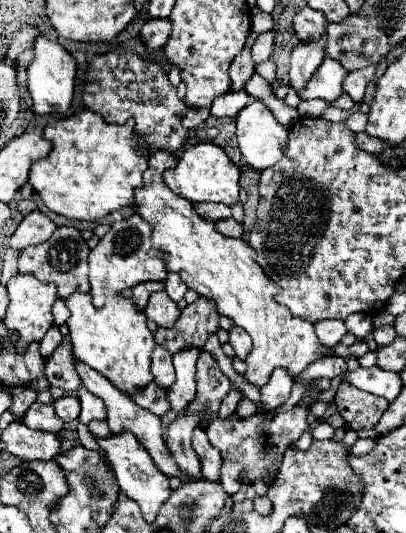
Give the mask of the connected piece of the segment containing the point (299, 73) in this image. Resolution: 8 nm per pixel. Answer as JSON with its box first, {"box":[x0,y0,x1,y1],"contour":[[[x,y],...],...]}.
{"box":[290,34,326,92],"contour":[[[322,34],[318,40],[300,42],[292,50],[290,60],[290,86],[298,92],[312,78],[312,72],[322,64],[326,56],[326,36]]]}

